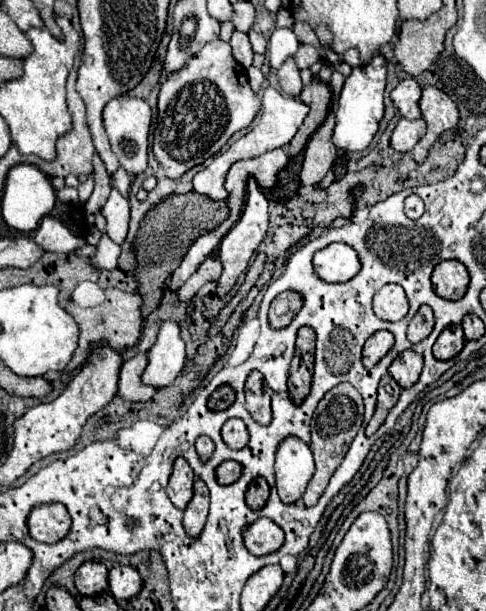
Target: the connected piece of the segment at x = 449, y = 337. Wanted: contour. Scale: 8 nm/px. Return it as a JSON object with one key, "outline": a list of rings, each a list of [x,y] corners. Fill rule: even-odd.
{"outline":[[[447,326],[439,334],[439,338],[433,346],[433,356],[437,360],[451,360],[453,356],[457,356],[463,350],[463,346],[465,346],[465,336],[461,332],[461,326]]]}

